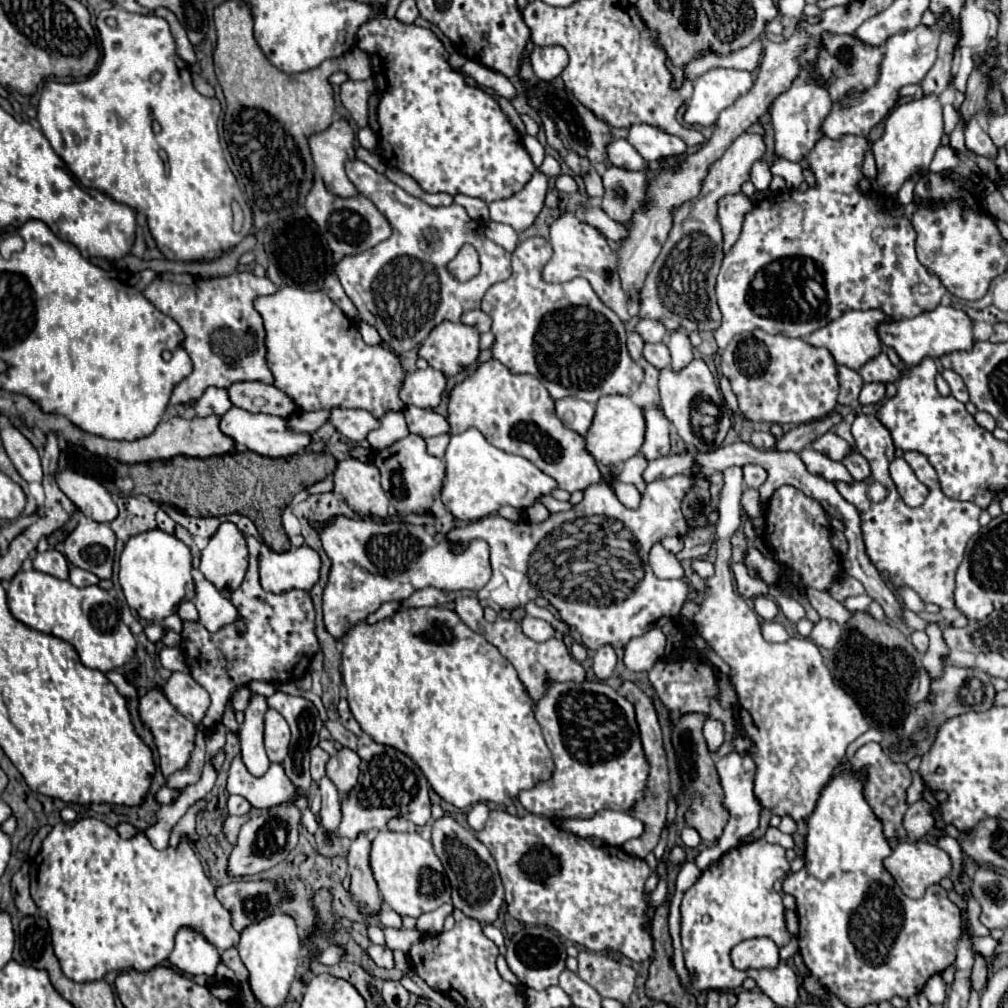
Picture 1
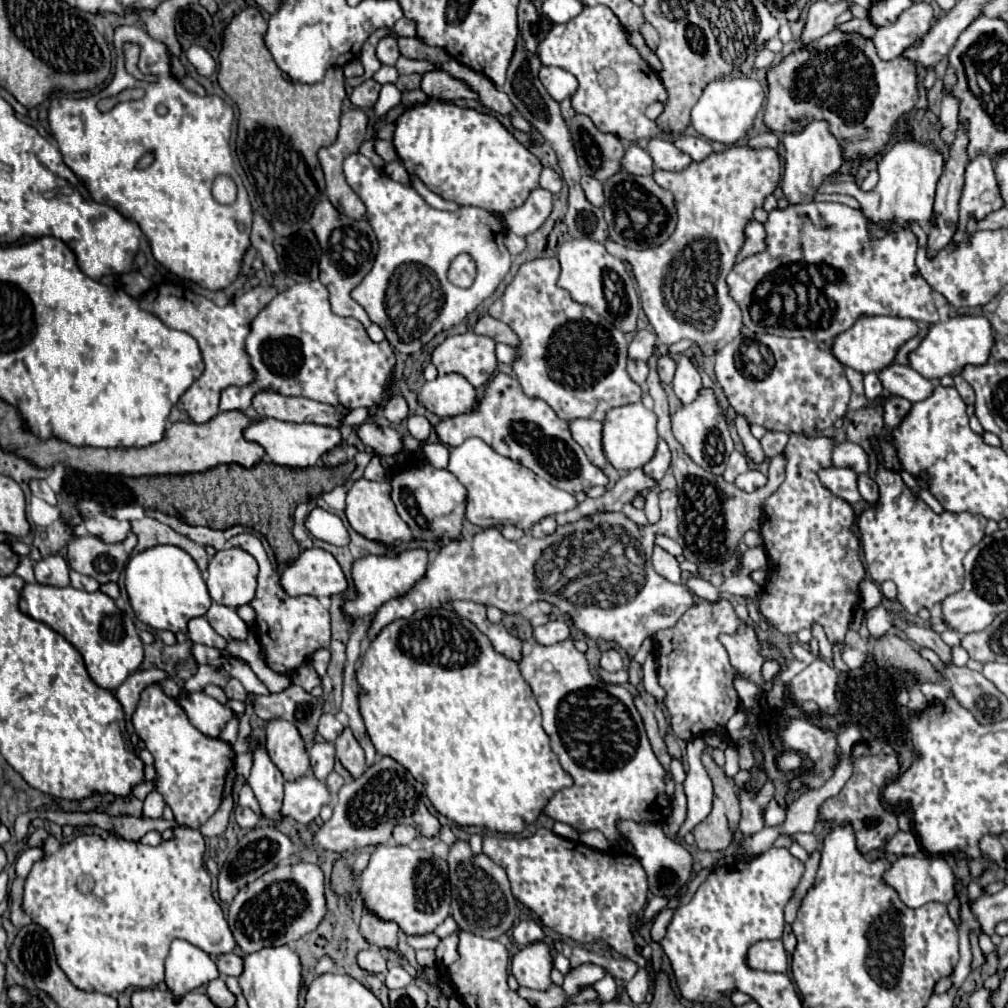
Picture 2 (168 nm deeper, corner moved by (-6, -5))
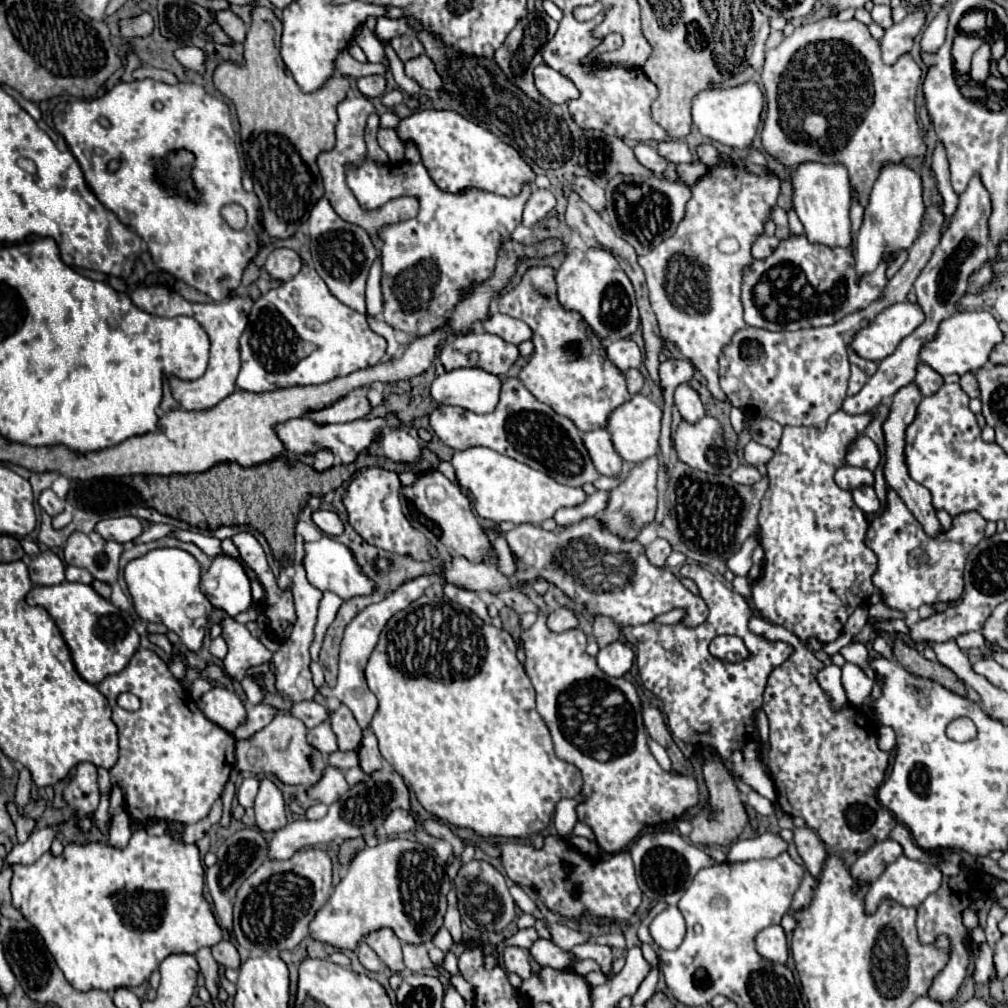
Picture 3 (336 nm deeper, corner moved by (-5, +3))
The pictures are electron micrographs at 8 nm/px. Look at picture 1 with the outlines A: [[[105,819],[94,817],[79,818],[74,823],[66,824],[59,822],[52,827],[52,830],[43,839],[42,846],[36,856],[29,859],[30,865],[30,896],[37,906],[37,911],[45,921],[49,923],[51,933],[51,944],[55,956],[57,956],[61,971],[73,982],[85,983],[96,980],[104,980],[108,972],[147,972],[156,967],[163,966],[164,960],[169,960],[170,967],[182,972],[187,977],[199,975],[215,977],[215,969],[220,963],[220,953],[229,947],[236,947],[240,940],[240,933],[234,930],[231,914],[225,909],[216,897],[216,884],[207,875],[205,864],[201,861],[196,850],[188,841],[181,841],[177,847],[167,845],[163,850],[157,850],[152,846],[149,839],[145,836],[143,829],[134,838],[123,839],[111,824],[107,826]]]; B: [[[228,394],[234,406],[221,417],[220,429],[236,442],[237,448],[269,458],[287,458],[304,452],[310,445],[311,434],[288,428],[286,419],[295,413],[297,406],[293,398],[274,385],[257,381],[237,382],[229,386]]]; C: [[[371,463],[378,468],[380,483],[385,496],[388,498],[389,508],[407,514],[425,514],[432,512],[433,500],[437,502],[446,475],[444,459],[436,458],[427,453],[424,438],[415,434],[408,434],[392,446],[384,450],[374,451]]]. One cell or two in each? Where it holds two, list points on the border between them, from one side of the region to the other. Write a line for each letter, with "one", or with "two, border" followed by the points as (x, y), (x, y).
A: two, border (220, 952), (196, 931), (181, 928), (173, 938), (172, 950), (167, 959)
B: two, border (234, 405), (251, 412), (279, 415), (285, 419)
C: one

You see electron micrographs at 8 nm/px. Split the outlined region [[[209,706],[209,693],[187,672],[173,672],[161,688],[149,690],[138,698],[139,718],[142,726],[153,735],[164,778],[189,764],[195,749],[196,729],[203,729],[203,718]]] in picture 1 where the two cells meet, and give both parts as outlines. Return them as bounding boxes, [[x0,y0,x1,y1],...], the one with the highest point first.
[[161,672,210,729],[137,688,195,778]]

